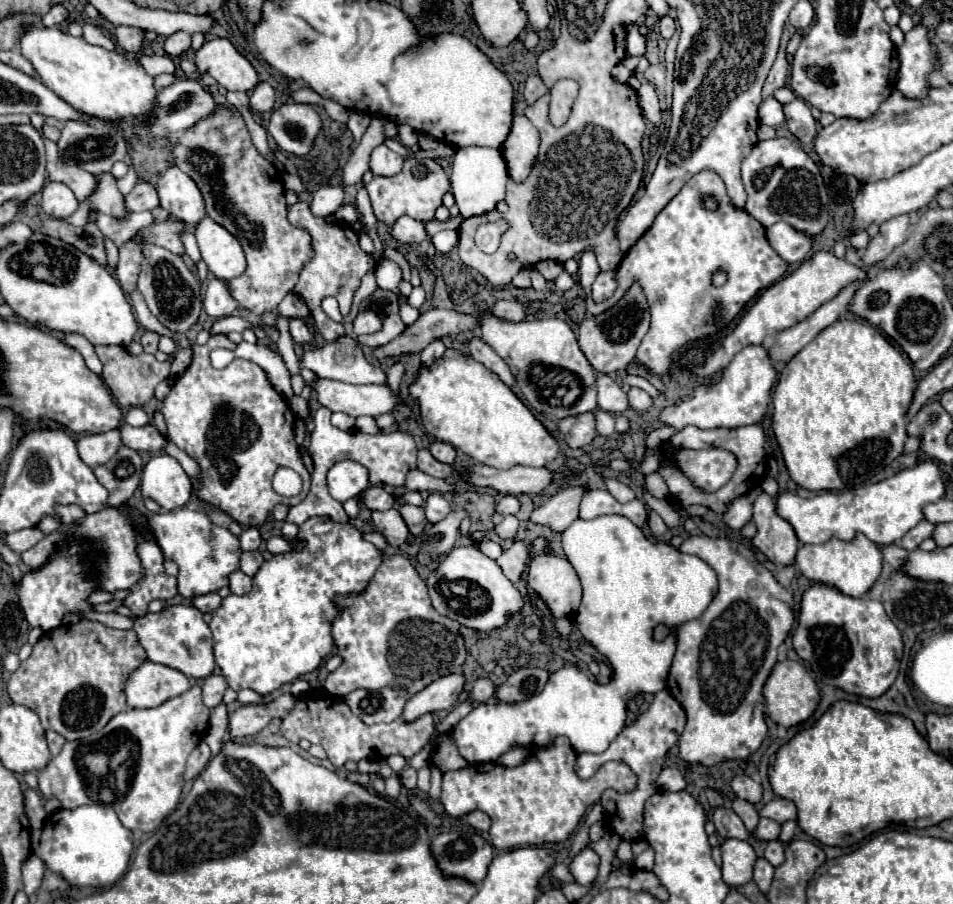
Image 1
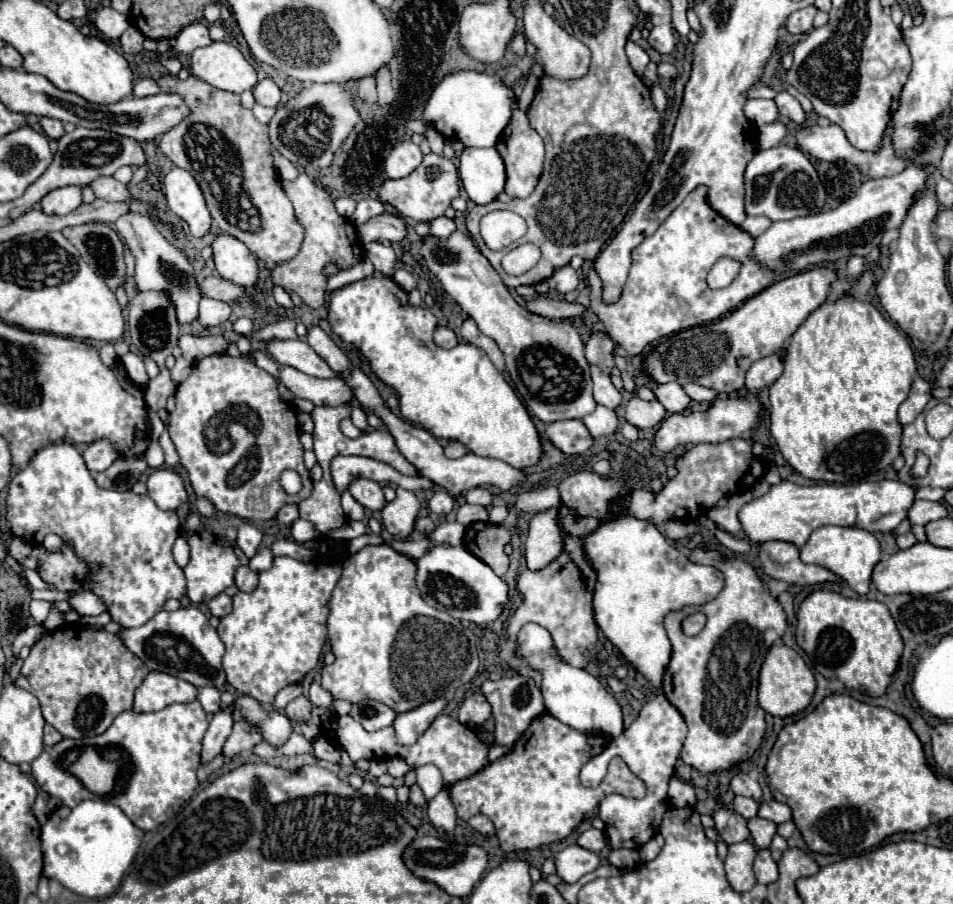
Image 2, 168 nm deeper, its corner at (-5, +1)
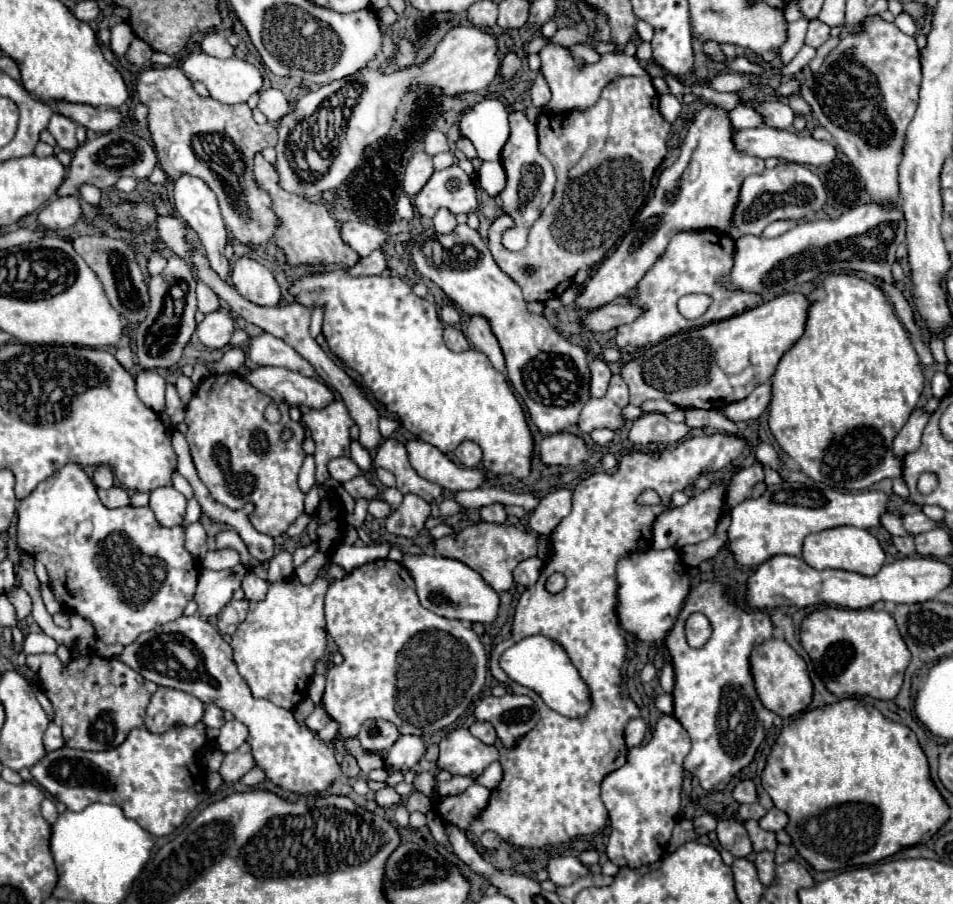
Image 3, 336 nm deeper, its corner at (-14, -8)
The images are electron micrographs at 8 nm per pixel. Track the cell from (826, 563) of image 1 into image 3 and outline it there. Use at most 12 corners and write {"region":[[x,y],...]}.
{"region":[[837,526],[803,540],[815,568],[873,576],[885,562],[869,530]]}

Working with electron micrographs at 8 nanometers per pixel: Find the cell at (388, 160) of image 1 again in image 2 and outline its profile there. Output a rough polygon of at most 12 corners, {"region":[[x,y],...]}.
{"region":[[412,141],[394,145],[384,173],[390,179],[410,175],[422,163]]}

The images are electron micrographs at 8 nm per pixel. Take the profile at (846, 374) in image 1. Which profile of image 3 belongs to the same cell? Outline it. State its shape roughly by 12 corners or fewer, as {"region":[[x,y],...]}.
{"region":[[827,274],[771,378],[815,482],[899,478],[923,372],[883,290]]}

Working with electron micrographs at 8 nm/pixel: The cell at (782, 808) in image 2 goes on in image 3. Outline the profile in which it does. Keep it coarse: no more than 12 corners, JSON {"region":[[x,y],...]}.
{"region":[[771,808],[759,820],[759,826],[769,832],[779,832],[789,818],[783,810]]}

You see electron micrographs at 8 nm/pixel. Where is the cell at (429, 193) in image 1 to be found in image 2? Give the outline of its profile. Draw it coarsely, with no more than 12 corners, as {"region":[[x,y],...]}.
{"region":[[428,153],[378,199],[414,221],[442,217],[460,195],[454,163]]}

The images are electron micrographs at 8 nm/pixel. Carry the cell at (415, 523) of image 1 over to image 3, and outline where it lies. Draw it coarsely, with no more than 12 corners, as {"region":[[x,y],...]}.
{"region":[[479,522],[435,540],[441,556],[479,572],[495,592],[513,586],[539,538]]}

